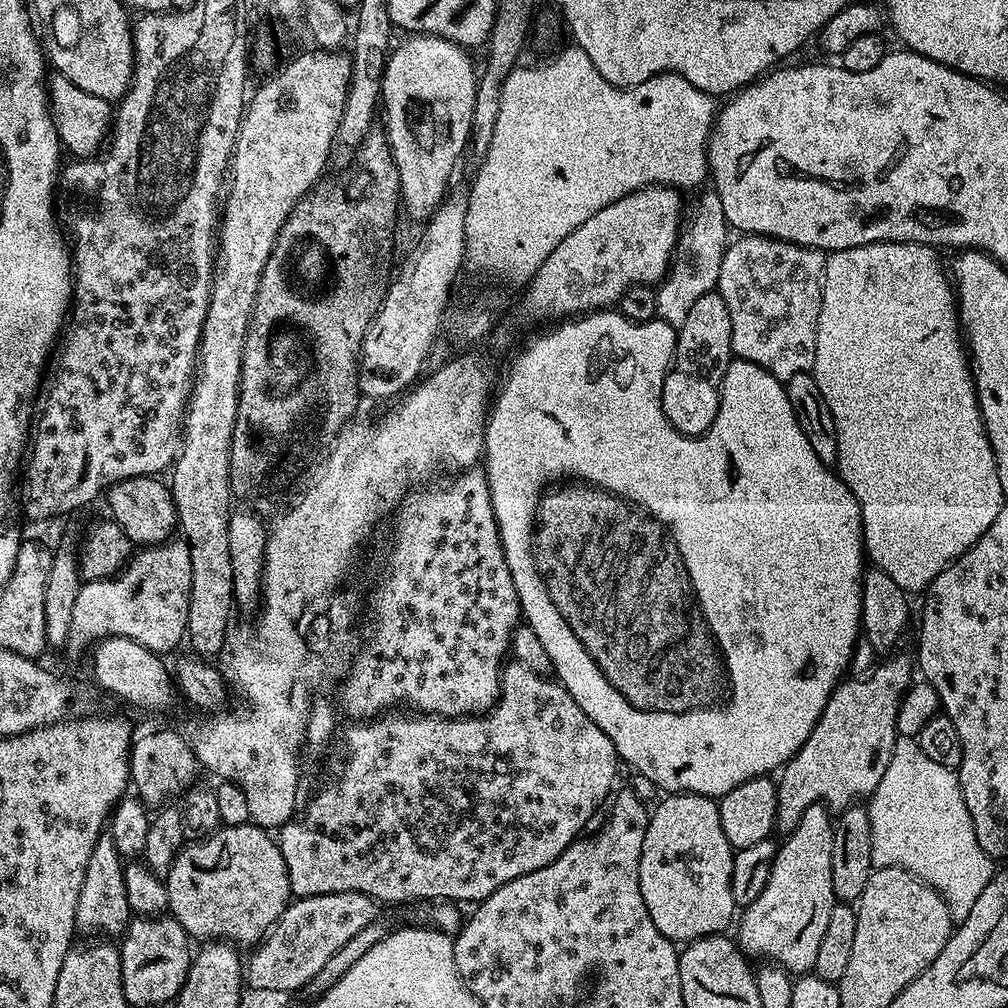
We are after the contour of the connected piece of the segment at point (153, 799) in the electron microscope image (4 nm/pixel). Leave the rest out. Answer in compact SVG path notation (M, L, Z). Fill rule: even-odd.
M148 732L145 736L137 735L132 742L132 755L130 757L130 784L135 795L139 796L149 806L164 806L175 796L183 797L193 785L197 783L198 761L187 739L176 732Z

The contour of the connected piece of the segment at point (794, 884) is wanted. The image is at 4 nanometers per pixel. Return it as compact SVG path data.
M815 804L804 811L796 829L783 837L784 844L782 840L777 847L776 857L770 866L770 878L762 894L758 894L754 902L747 904L738 916L738 927L734 936L745 956L761 956L761 961L778 964L789 974L812 972L818 945L822 943L826 926L830 922L830 910L834 910L838 902L834 894L834 878L830 878L830 853L834 850L833 823L833 813L823 804Z

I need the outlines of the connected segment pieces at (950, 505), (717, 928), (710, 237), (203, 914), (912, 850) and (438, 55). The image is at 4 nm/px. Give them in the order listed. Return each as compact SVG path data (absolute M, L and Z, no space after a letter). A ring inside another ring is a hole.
M867 244L827 253L822 306L818 314L816 357L811 371L834 418L834 428L837 431L834 468L844 485L854 494L860 507L867 559L889 578L894 578L894 582L898 582L898 586L902 586L902 590L909 594L923 593L928 583L942 574L942 570L946 570L963 552L970 550L974 542L978 542L978 538L982 538L982 534L990 530L996 517L996 509L1005 507L1006 504L1002 482L998 482L994 450L988 441L988 432L984 428L980 403L976 397L976 382L970 375L970 360L962 339L958 301L949 273L945 265L944 268L940 265L939 255L941 253L930 244Z
M677 792L663 798L665 800L657 808L651 809L646 839L642 841L642 862L638 862L642 902L646 902L646 910L650 910L654 926L658 926L667 940L691 942L704 936L727 933L737 919L738 906L730 890L734 850L730 842L726 842L726 834L722 830L719 803L713 797L699 796L693 792Z
M714 190L703 192L699 193L701 196L696 204L696 213L689 220L687 217L683 225L668 273L655 291L655 317L674 330L679 330L682 323L686 322L694 303L715 289L718 274L721 273L722 258L730 243L730 225L722 210L722 198L718 198Z
M251 822L247 824L239 824L238 826L220 826L211 835L205 835L203 838L193 839L191 842L185 843L178 855L174 858L174 862L170 866L166 883L168 885L168 912L176 917L176 920L182 926L182 930L188 932L189 937L193 941L199 942L231 942L233 945L248 944L247 946L255 946L268 935L269 930L276 925L276 920L288 908L290 901L293 899L292 887L290 886L290 874L286 870L286 858L282 858L282 850L279 843L275 839L272 840L265 829L258 827Z
M900 736L894 746L894 758L890 758L890 766L886 766L886 774L882 774L882 782L878 782L866 807L870 814L873 869L905 868L944 899L953 921L964 920L966 914L974 910L974 902L978 902L982 890L986 890L992 881L994 860L986 854L986 850L982 850L982 846L978 846L978 834L974 834L974 822L962 798L959 775L953 769L938 766L938 762L926 758L913 737Z
M412 34L407 39L405 44L397 43L391 49L388 65L384 67L384 76L380 79L382 112L384 108L382 131L388 138L388 145L398 170L403 211L408 211L414 219L424 222L445 199L450 188L448 175L455 170L464 147L469 147L478 68L472 65L472 60L468 57L471 55L453 40L427 34Z

